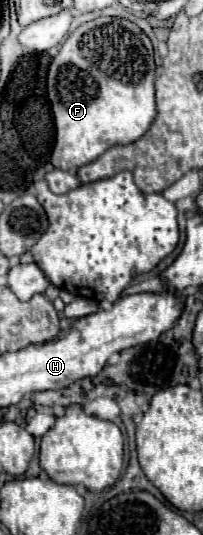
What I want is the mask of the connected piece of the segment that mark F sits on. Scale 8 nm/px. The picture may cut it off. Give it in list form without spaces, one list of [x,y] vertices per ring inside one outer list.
[[[102,16],[78,26],[68,36],[58,56],[52,58],[46,76],[46,96],[56,124],[56,144],[50,158],[54,168],[76,174],[80,166],[94,162],[108,148],[138,140],[156,116],[154,68],[152,44],[134,22]]]

